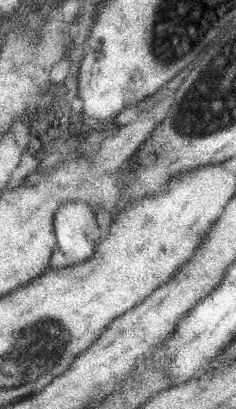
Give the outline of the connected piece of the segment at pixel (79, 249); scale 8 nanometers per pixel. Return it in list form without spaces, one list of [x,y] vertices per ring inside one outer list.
[[[81,200],[61,204],[54,217],[58,248],[70,265],[85,263],[101,244],[99,221],[92,205]]]

